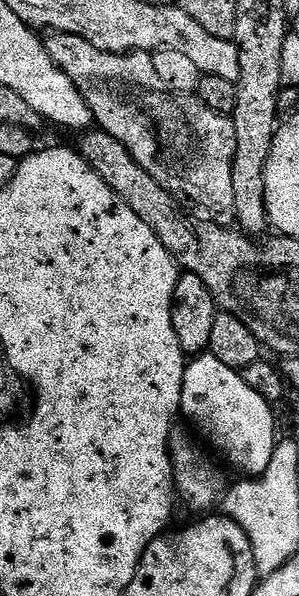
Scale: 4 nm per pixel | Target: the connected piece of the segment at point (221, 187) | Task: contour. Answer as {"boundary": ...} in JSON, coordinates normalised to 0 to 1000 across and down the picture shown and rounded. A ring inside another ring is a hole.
{"boundary":[[[184,54],[161,60],[171,62],[154,62],[151,72],[164,97],[177,97],[177,104],[227,128],[244,138],[244,144],[258,144],[258,151],[298,178],[314,206],[341,220],[365,223],[378,232],[391,232],[391,238],[405,238],[405,245],[418,245],[418,252],[431,252],[431,258],[458,272],[458,279],[472,279],[472,285],[485,285],[485,292],[498,292],[498,299],[512,299],[512,305],[525,305],[569,329],[582,329],[589,336],[609,339],[615,344],[642,342],[642,346],[625,346],[645,351],[645,359],[656,366],[702,376],[783,378],[779,265],[786,263],[786,220],[779,218],[773,196],[742,195],[712,185],[699,185],[699,178],[676,174],[649,159],[582,161],[575,154],[555,154],[552,149],[538,148],[532,144],[532,133],[525,131],[525,117],[512,117],[512,92],[502,86],[468,84],[421,91],[405,87],[351,87],[324,84],[324,77],[311,77],[281,60],[251,60],[241,54]]]}

